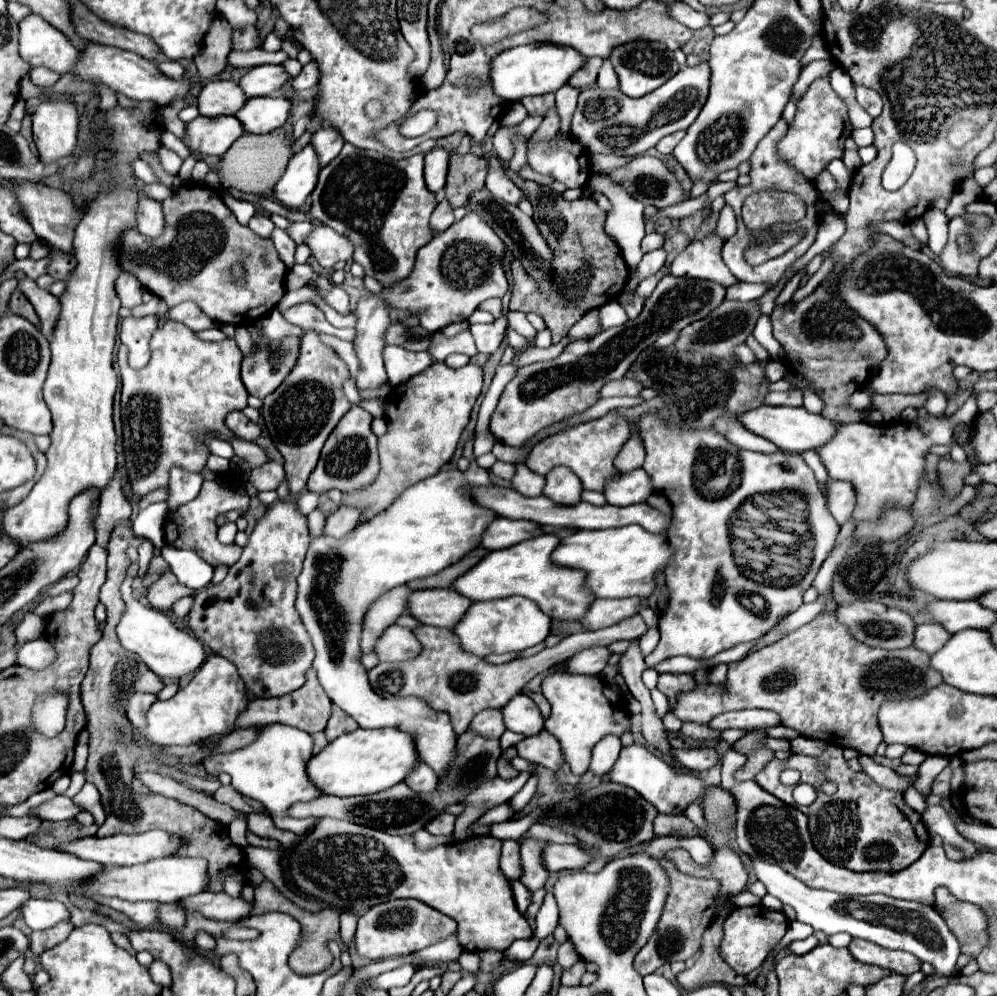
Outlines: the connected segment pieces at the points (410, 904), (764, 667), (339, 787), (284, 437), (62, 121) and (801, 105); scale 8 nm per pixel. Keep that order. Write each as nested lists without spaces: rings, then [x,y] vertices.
[[[388,900],[382,904],[376,904],[370,908],[362,918],[358,918],[358,930],[356,930],[356,950],[360,956],[366,956],[370,960],[380,960],[388,956],[402,956],[410,952],[418,952],[424,948],[424,944],[432,946],[450,934],[456,932],[456,922],[436,908],[414,900]]]
[[[826,612],[816,616],[812,622],[804,624],[802,628],[790,632],[780,642],[766,646],[742,662],[728,664],[728,690],[720,686],[698,686],[692,692],[682,692],[678,698],[678,706],[674,708],[674,716],[682,722],[696,722],[708,724],[714,716],[728,712],[728,710],[742,710],[742,708],[766,708],[774,710],[782,716],[782,724],[798,730],[802,736],[818,738],[824,742],[834,742],[840,748],[854,748],[860,754],[874,756],[878,744],[882,742],[882,730],[878,728],[878,708],[888,696],[914,698],[926,694],[930,688],[942,684],[942,676],[930,668],[930,654],[918,648],[906,650],[882,650],[870,648],[846,630],[846,624],[838,624],[834,612]]]
[[[358,728],[338,736],[338,740],[332,740],[320,754],[312,756],[308,762],[308,776],[324,794],[366,796],[404,782],[414,764],[420,764],[418,750],[414,750],[414,736],[398,728]]]
[[[310,330],[300,342],[298,362],[292,368],[292,372],[286,376],[280,388],[276,388],[270,396],[264,398],[260,414],[266,420],[276,448],[286,460],[284,468],[292,496],[298,496],[306,488],[308,476],[318,462],[320,450],[328,434],[352,406],[342,392],[342,382],[346,380],[346,376],[346,362],[338,358],[338,354],[330,346],[320,342],[314,330]]]
[[[46,100],[34,112],[34,142],[44,164],[76,150],[78,110],[70,100]]]
[[[816,78],[802,100],[798,102],[794,122],[788,134],[780,140],[778,150],[788,164],[800,170],[806,178],[816,180],[816,176],[826,168],[826,164],[834,158],[844,156],[844,142],[850,138],[852,126],[848,120],[848,106],[846,102],[832,90],[830,78]]]

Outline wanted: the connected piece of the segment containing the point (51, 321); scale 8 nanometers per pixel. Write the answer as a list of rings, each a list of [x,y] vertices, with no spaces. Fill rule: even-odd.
[[[28,278],[20,280],[20,290],[32,302],[32,306],[34,306],[34,310],[40,316],[40,322],[42,322],[42,328],[40,330],[50,340],[52,338],[52,330],[56,326],[56,320],[60,316],[60,300],[56,296],[52,296],[48,290],[38,288]]]

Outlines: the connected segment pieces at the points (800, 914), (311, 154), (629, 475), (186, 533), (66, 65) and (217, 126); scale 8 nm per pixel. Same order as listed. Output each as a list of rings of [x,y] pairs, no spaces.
[[[750,856],[750,864],[754,868],[756,878],[766,886],[768,894],[776,896],[782,904],[788,904],[796,910],[796,920],[810,924],[814,930],[822,930],[826,934],[846,932],[852,938],[870,940],[890,950],[904,950],[914,954],[922,962],[930,962],[938,976],[954,976],[956,974],[956,960],[960,956],[958,938],[950,932],[942,916],[936,908],[926,904],[896,900],[886,894],[872,894],[872,896],[842,896],[828,890],[814,890],[802,884],[798,878],[790,876],[786,870],[770,864],[766,860],[758,860]]]
[[[308,144],[290,158],[284,176],[274,186],[274,198],[292,210],[298,210],[314,190],[318,172],[318,154],[314,152],[314,146]]]
[[[642,468],[614,476],[612,480],[606,482],[604,488],[606,502],[612,506],[630,506],[630,504],[646,502],[646,498],[652,492],[654,490],[650,486],[650,478]]]
[[[206,480],[202,484],[202,490],[200,494],[180,506],[176,512],[170,512],[168,518],[166,518],[166,526],[164,526],[164,534],[166,534],[166,544],[170,546],[176,546],[176,548],[184,548],[184,550],[194,550],[200,558],[204,558],[208,564],[212,566],[218,566],[218,564],[236,564],[240,554],[242,554],[242,548],[238,548],[238,544],[220,544],[218,538],[216,538],[216,518],[218,514],[224,514],[224,512],[230,512],[230,510],[240,510],[242,514],[246,514],[250,506],[250,496],[244,496],[244,494],[238,494],[234,490],[230,490],[228,486],[220,486],[216,480]]]
[[[30,14],[20,22],[20,56],[30,66],[44,66],[52,72],[66,74],[78,64],[80,50],[38,14]]]
[[[198,116],[186,126],[186,144],[190,150],[206,156],[222,156],[242,134],[236,116]]]

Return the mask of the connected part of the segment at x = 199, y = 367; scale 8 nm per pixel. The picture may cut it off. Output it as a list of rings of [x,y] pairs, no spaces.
[[[168,320],[154,332],[152,358],[142,370],[128,366],[128,348],[120,344],[124,458],[128,482],[136,498],[166,488],[172,466],[200,472],[206,466],[206,456],[210,456],[206,440],[234,438],[224,418],[232,410],[246,408],[248,392],[240,378],[240,362],[242,352],[234,340],[206,342],[174,320]]]

